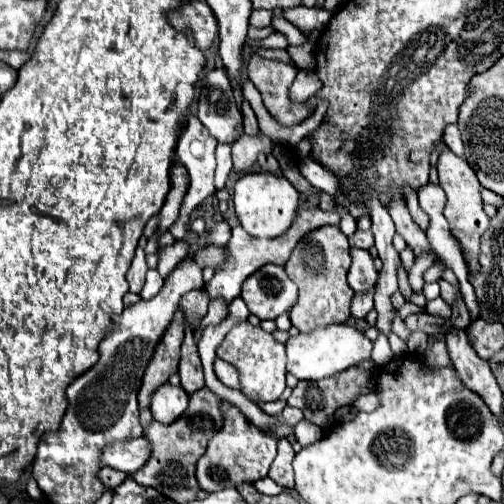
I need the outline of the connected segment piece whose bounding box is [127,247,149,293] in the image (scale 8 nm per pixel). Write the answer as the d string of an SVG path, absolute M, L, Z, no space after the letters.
M139 247L137 253L135 253L135 259L133 259L133 265L131 269L127 271L127 281L129 281L129 291L133 293L139 293L143 283L145 283L145 273L147 273L147 263L145 263L145 251Z

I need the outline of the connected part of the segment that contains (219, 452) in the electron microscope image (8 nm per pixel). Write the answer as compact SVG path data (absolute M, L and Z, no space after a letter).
M225 401L221 403L221 411L223 411L223 427L209 441L205 455L197 461L197 481L205 493L235 487L245 481L255 483L257 479L267 477L267 471L277 451L277 437L257 429L253 423L243 419L241 409L237 405Z

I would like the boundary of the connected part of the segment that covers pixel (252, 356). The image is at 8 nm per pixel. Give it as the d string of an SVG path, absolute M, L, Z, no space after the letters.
M251 323L235 325L227 333L223 343L217 347L217 357L229 361L239 371L241 393L253 403L277 401L285 391L285 375L287 375L285 345L279 343L271 333L263 331L261 327L253 327Z

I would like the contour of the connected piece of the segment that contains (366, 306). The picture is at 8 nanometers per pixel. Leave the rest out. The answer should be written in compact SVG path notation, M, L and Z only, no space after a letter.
M371 287L365 293L355 293L353 303L351 303L351 315L365 317L373 309L373 295L375 295L375 287Z

